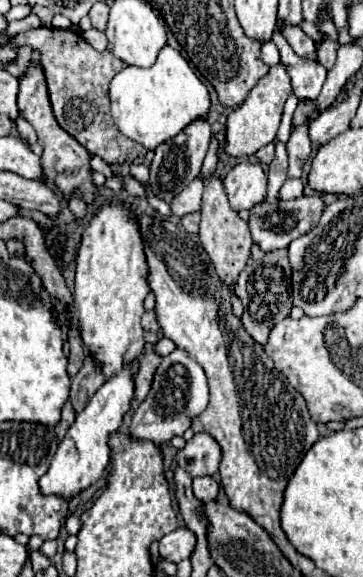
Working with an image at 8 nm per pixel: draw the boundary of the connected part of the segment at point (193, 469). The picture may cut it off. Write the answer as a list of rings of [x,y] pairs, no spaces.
[[[196,433],[182,451],[178,451],[178,465],[190,475],[214,475],[220,465],[220,445],[208,433]]]

